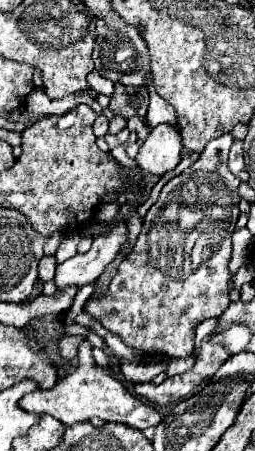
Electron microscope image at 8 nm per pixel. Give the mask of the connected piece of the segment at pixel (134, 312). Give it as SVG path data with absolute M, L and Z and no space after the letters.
M231 133L207 143L199 159L189 165L181 175L167 181L159 199L151 205L143 219L143 229L135 241L133 251L117 267L109 289L89 299L85 313L99 321L107 331L119 335L123 343L135 351L157 353L169 357L191 357L195 349L195 327L205 319L217 319L229 305L229 259L231 235L239 217L239 177L227 169L227 155L233 145Z

